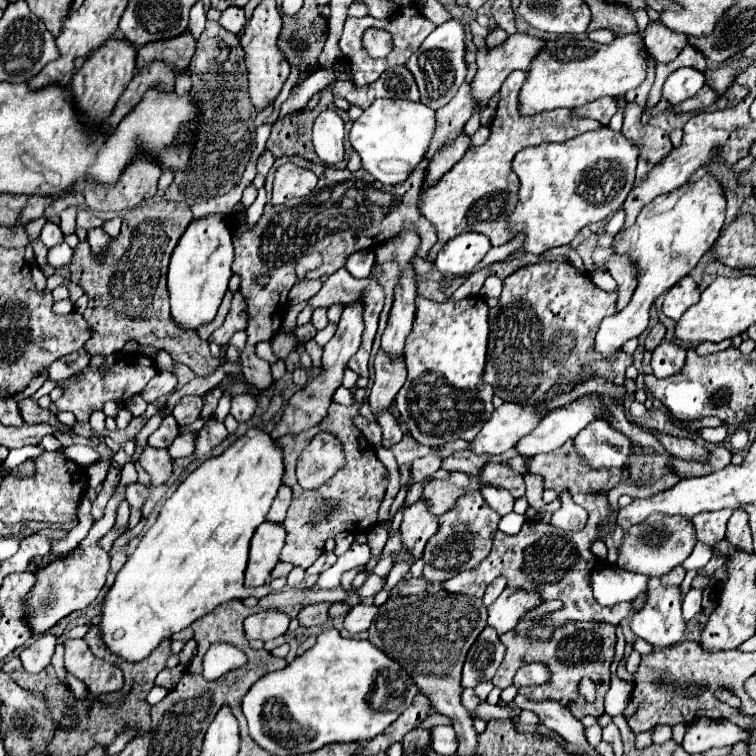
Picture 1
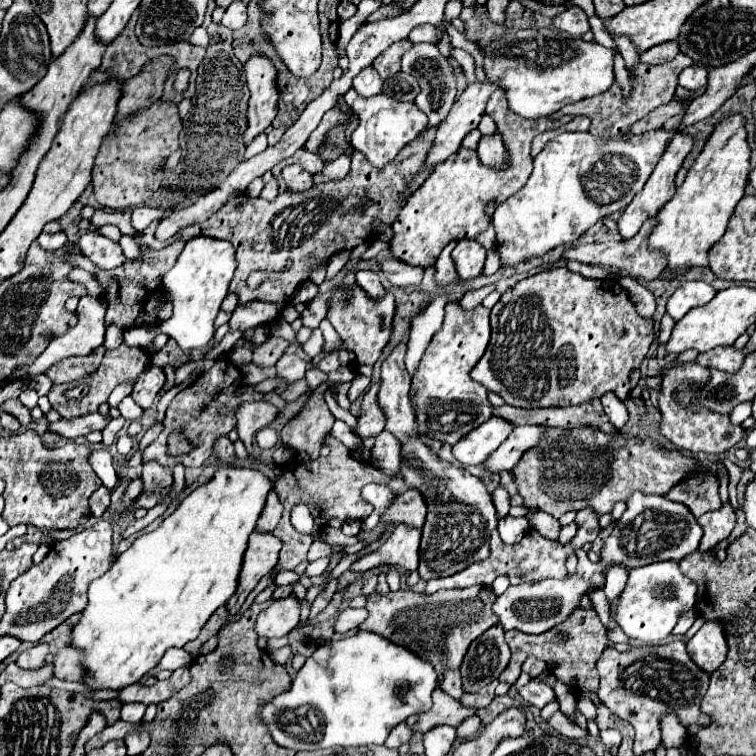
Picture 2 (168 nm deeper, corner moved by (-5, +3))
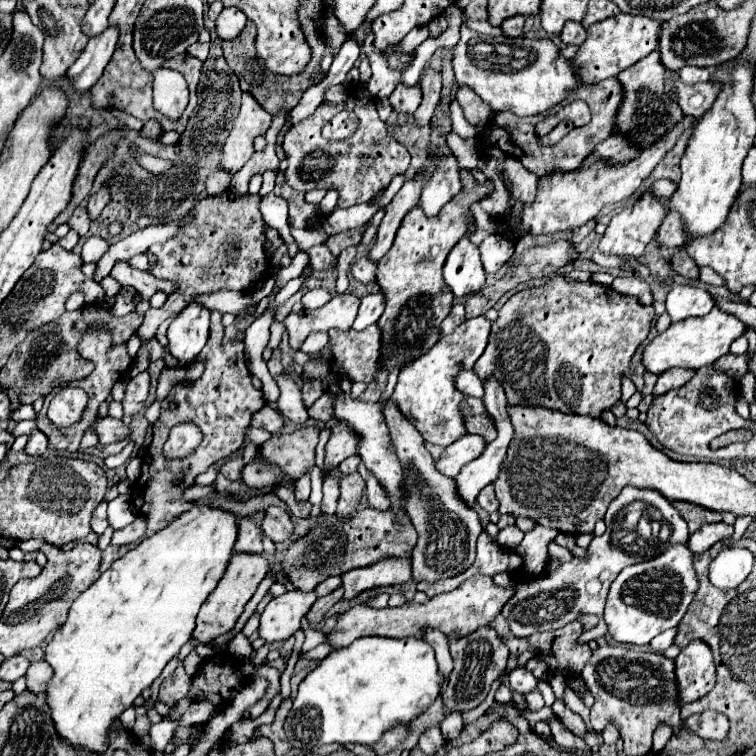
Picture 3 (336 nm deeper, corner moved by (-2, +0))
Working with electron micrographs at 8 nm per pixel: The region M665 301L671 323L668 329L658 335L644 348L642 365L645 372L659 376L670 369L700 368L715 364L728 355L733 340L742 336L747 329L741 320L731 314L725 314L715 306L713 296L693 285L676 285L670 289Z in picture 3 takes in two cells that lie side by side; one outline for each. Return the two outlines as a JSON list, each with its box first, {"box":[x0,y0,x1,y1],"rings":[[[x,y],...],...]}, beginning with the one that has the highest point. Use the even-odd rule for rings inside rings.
[{"box":[665,285,714,323],"rings":[[[676,285],[670,289],[667,295],[665,305],[671,323],[691,317],[704,316],[714,309],[713,296],[702,287]]]},{"box":[642,305,747,376],"rings":[[[714,305],[714,309],[704,316],[691,317],[670,323],[668,329],[658,335],[644,348],[642,365],[645,372],[659,376],[670,369],[700,368],[715,364],[720,358],[728,355],[733,340],[745,333],[747,326],[736,316],[725,314]]]}]

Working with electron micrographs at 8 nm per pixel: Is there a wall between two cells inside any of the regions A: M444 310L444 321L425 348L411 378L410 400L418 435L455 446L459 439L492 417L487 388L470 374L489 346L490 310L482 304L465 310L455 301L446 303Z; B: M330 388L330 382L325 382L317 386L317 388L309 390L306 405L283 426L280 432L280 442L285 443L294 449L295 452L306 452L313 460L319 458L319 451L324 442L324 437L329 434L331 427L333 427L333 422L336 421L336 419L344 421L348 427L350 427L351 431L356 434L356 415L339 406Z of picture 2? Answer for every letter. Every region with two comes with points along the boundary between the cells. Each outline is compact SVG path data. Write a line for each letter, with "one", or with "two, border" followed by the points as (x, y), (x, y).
A: one
B: two, border (329, 390), (324, 393), (324, 400), (335, 419)

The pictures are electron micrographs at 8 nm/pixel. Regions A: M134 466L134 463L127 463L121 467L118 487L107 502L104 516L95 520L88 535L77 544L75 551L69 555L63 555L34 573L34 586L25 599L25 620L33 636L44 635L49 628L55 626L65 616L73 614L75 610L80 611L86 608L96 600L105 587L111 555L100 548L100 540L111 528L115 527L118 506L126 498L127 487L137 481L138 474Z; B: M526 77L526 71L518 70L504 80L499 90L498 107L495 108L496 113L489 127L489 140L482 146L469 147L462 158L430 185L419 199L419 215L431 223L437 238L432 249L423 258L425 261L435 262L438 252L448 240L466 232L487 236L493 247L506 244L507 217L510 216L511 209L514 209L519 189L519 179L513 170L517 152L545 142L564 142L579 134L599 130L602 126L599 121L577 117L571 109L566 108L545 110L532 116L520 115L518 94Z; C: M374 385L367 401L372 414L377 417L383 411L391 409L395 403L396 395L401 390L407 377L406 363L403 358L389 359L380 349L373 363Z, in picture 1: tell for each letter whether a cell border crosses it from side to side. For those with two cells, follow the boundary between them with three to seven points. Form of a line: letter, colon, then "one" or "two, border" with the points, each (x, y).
A: one
B: one
C: one

